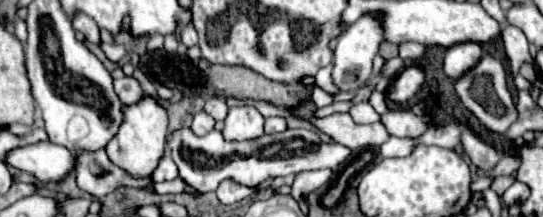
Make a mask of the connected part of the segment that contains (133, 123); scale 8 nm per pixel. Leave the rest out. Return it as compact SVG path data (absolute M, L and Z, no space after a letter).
M145 96L141 102L137 102L137 106L125 106L125 122L121 124L119 134L107 144L107 156L129 176L149 178L165 152L167 130L167 110L155 104L151 96Z

